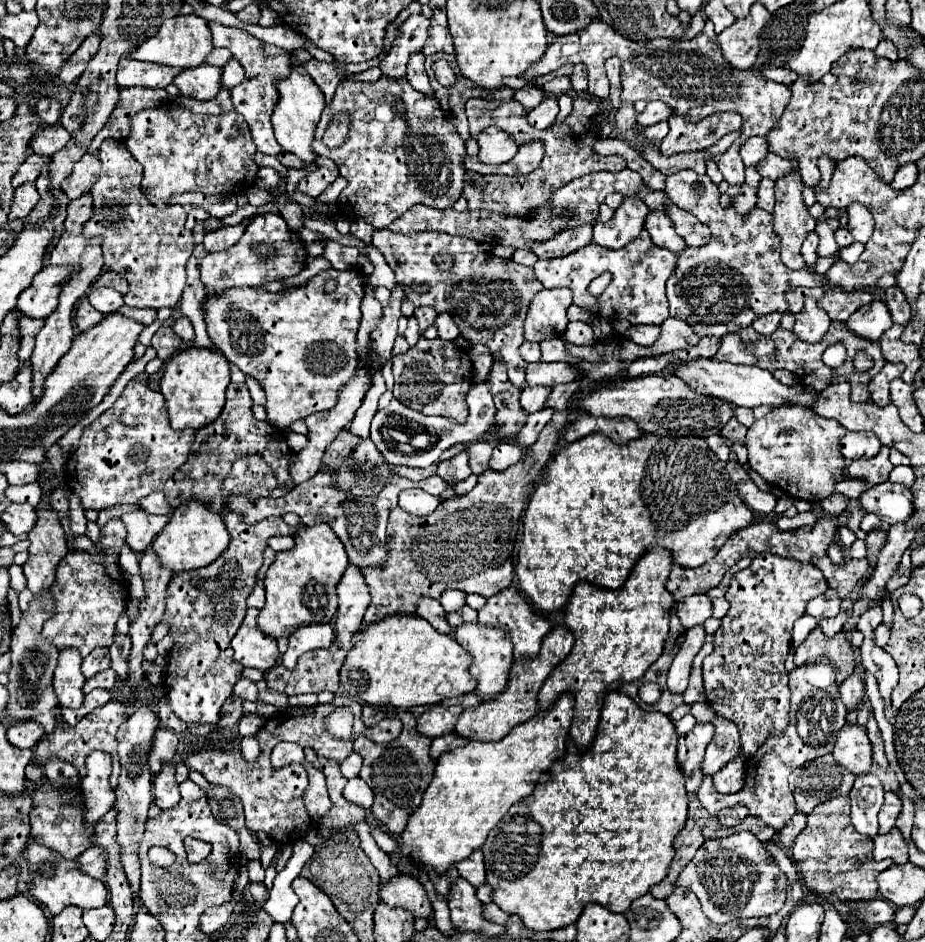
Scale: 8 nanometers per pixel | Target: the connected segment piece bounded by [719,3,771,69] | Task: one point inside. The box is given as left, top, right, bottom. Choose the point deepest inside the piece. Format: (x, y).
(740, 43)

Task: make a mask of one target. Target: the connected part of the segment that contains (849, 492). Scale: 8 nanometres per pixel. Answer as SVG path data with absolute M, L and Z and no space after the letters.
M845 479L845 481L841 481L841 483L837 483L837 491L839 493L843 493L843 495L847 495L847 497L851 497L851 499L857 499L857 497L861 497L861 493L863 491L867 491L869 487L865 487L865 483L863 481L857 481L857 479Z

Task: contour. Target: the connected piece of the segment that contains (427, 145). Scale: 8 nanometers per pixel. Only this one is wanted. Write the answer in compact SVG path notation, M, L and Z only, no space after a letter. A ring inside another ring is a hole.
M381 77L375 83L345 81L329 103L329 117L323 115L317 125L313 153L333 159L339 175L347 179L347 187L337 201L339 215L349 219L359 217L373 229L385 229L417 203L447 209L461 197L465 143L457 129L449 125L437 101L415 91L405 77ZM337 109L347 109L357 117L353 117L349 141L339 149L327 149L321 137L329 125L329 117Z

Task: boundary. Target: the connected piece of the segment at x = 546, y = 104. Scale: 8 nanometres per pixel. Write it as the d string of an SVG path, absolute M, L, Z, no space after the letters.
M549 95L537 109L533 109L529 115L527 115L527 121L531 127L535 129L547 129L555 123L555 117L559 113L559 105L557 105L557 99L553 95Z

